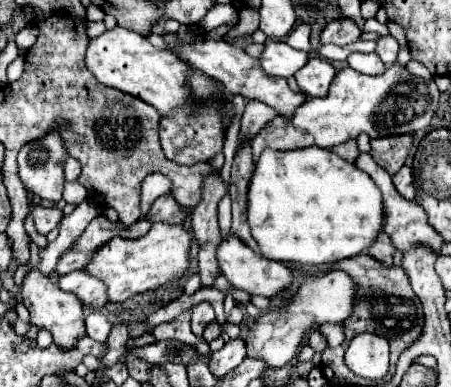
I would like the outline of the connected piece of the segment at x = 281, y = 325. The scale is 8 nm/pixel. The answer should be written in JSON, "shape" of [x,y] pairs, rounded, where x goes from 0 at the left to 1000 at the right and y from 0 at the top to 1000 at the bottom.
{"shape":[[[732,700],[678,716],[674,736],[661,747],[656,773],[630,804],[599,804],[572,819],[568,840],[554,840],[545,871],[545,922],[581,928],[599,953],[630,948],[656,917],[678,850],[687,850],[692,840],[758,835],[780,809],[785,757],[785,726],[763,700]]]}

